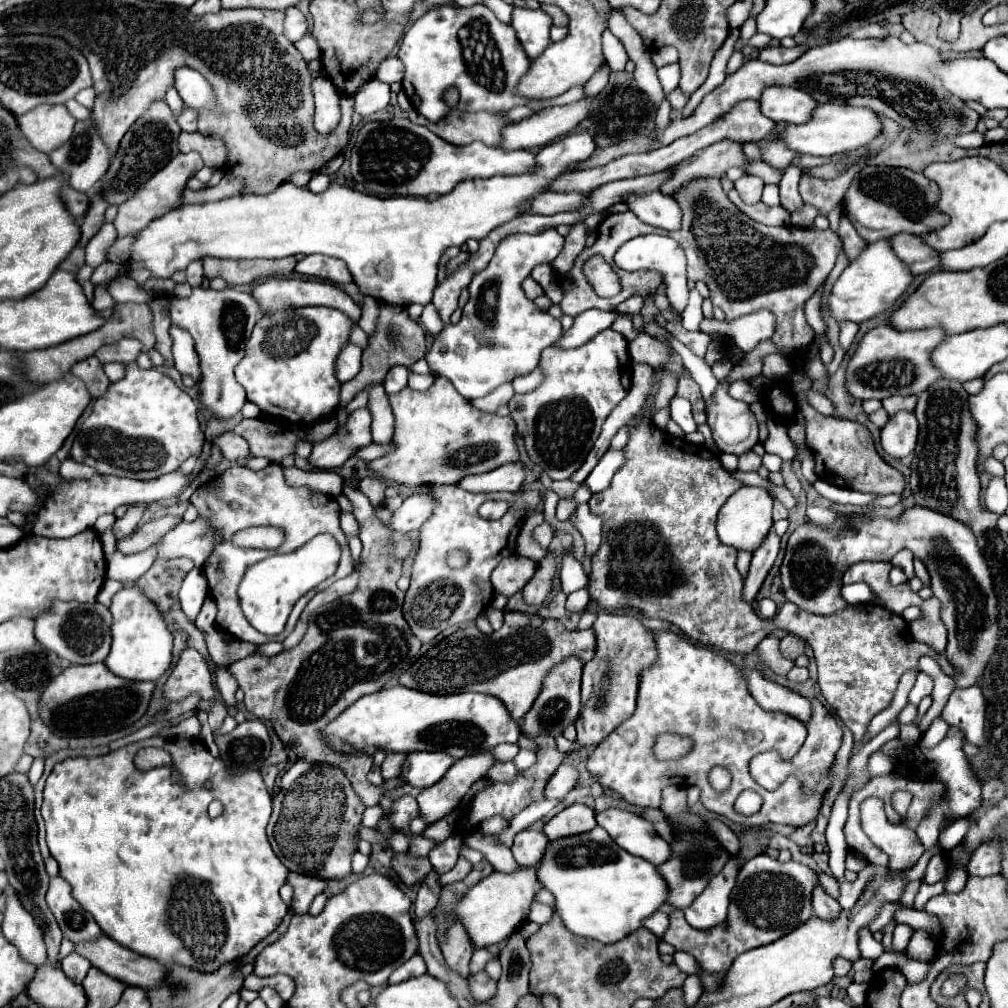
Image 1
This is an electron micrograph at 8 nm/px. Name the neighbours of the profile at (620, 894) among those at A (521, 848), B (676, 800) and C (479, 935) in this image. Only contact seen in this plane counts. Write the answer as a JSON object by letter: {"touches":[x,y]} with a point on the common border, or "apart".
{"A":{"touches":[544,853]},"B":{"touches":[666,882]},"C":{"touches":[537,876]}}

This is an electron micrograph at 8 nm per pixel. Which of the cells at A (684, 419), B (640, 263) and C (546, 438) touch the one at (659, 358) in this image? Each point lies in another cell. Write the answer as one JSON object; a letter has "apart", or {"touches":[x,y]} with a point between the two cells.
{"A":"apart","B":"apart","C":{"touches":[629,353]}}

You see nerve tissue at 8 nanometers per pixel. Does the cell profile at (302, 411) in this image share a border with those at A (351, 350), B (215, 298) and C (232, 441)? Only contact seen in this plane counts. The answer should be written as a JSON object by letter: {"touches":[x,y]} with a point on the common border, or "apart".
{"A":{"touches":[335,364]},"B":{"touches":[242,358]},"C":"apart"}

